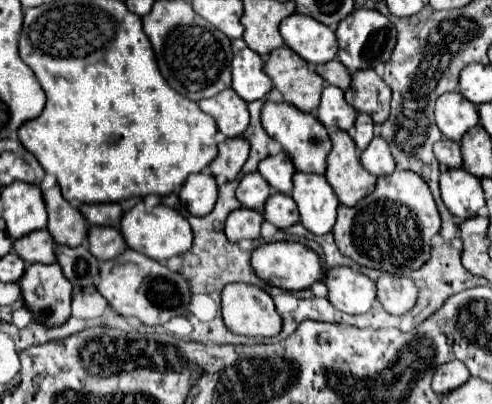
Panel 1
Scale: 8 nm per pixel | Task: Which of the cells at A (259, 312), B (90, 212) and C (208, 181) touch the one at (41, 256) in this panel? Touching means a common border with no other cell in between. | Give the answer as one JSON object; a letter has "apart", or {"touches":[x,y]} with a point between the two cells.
{"A":"apart","B":"apart","C":"apart"}

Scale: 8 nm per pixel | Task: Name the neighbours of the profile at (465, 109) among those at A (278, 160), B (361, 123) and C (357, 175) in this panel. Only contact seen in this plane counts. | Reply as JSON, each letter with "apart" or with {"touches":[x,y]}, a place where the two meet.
{"A":"apart","B":"apart","C":"apart"}

